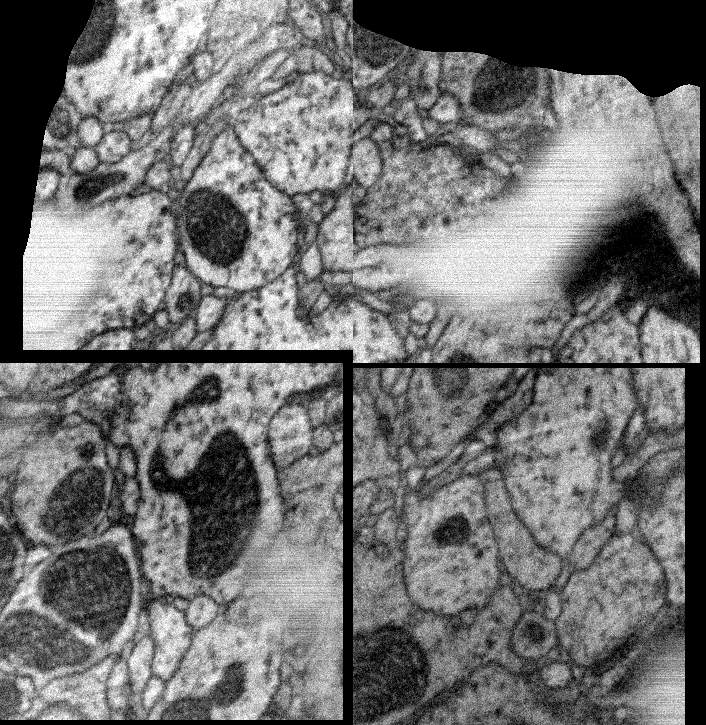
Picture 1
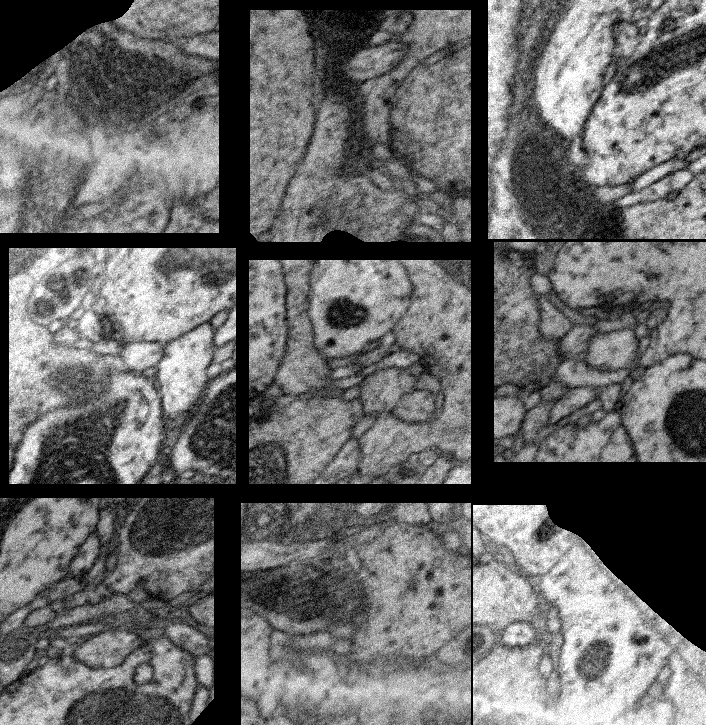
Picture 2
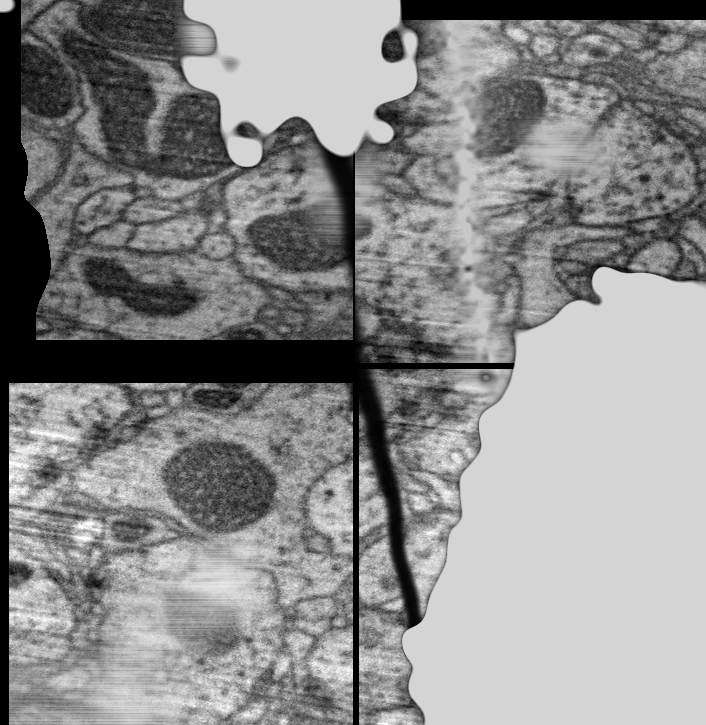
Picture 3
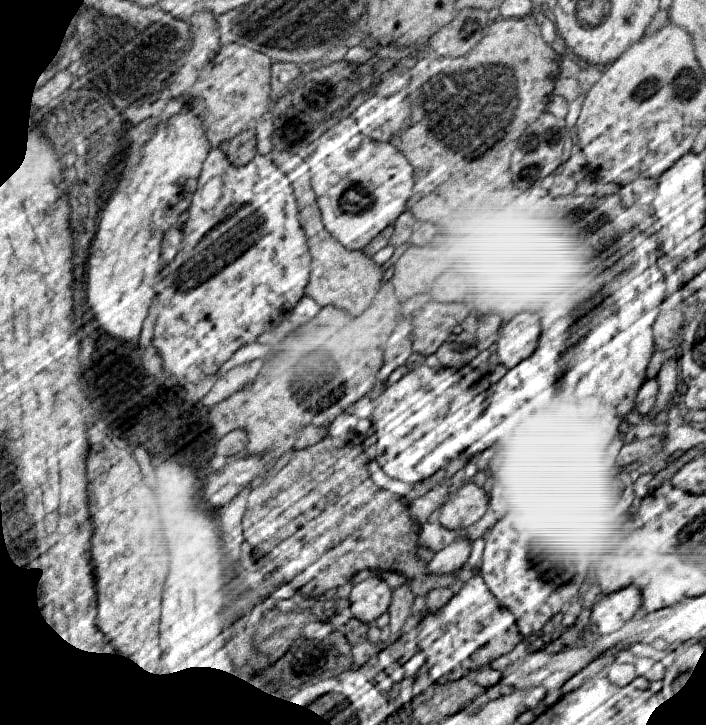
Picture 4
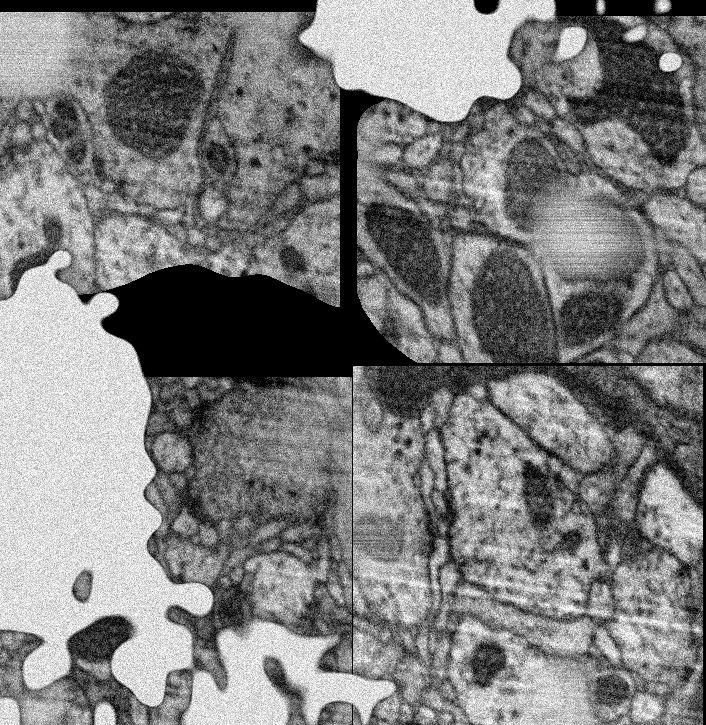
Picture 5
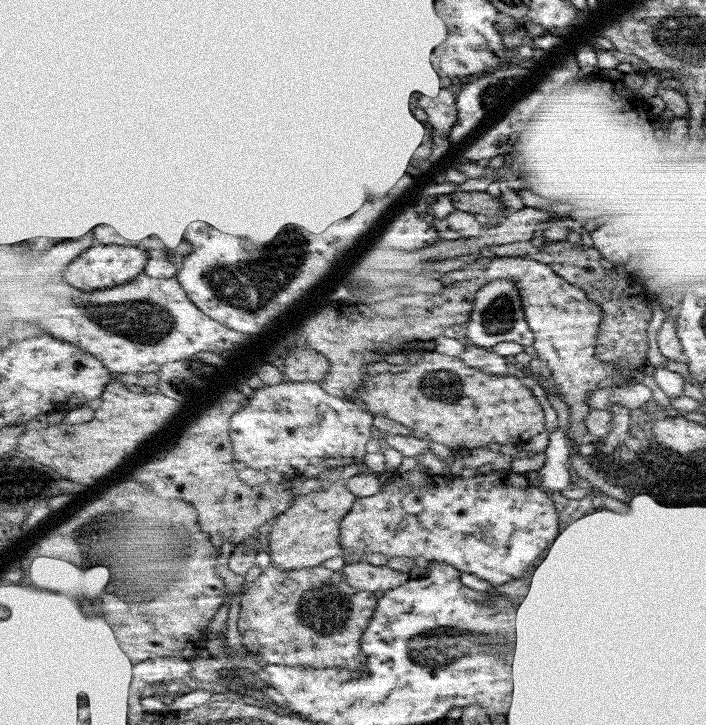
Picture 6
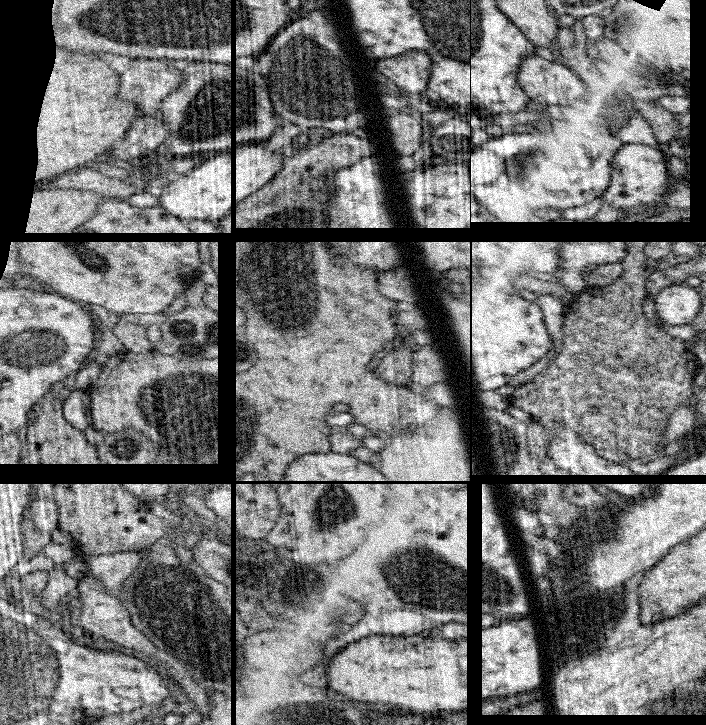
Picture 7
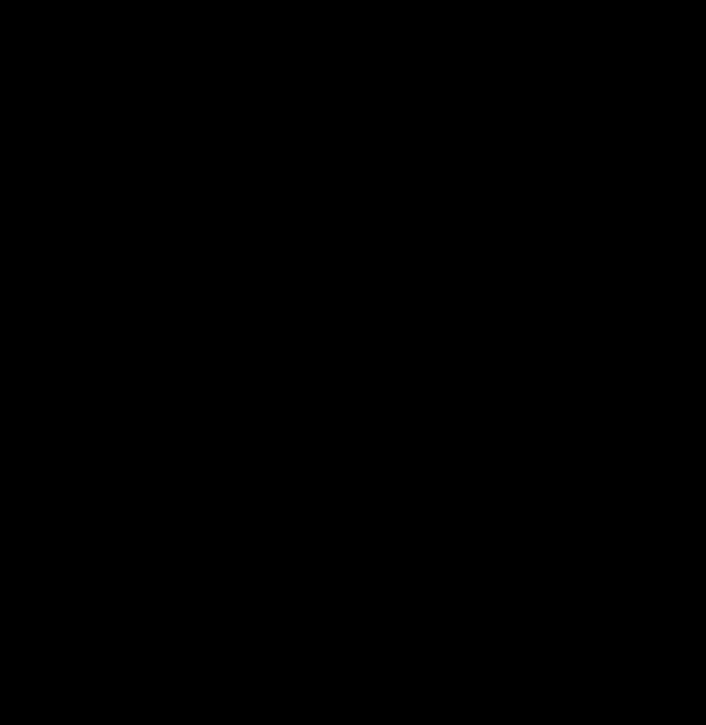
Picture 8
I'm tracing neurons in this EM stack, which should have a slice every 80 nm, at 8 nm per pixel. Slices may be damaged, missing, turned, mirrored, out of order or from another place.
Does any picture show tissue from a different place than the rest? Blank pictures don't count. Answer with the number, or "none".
none

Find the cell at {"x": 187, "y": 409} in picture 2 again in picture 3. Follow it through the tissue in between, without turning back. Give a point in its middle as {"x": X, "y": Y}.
{"x": 182, "y": 233}

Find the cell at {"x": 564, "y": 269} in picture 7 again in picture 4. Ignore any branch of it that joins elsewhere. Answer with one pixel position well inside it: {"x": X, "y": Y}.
{"x": 447, "y": 561}

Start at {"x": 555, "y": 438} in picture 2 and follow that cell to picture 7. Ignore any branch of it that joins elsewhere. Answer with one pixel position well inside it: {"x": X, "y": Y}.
{"x": 640, "y": 177}

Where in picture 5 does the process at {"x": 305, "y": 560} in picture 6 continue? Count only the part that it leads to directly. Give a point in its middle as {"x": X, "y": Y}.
{"x": 560, "y": 638}

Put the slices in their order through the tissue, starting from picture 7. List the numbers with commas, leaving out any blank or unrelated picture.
7, 4, 2, 5, 1, 3, 6

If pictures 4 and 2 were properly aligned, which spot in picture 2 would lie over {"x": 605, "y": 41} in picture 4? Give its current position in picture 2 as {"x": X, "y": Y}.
{"x": 598, "y": 700}

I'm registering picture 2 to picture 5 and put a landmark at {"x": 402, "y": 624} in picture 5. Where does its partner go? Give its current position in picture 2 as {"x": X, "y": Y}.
{"x": 338, "y": 414}

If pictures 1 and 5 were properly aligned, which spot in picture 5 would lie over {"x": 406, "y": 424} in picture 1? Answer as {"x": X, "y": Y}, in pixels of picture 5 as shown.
{"x": 380, "y": 605}

